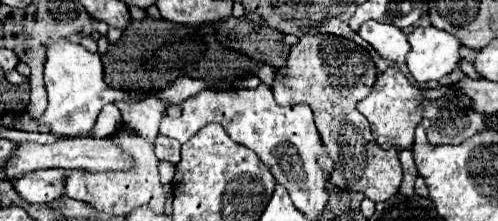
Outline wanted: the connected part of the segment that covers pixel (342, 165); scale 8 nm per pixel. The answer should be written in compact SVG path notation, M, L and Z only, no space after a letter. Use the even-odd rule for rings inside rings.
M304 35L282 69L276 71L272 85L274 99L280 105L308 103L314 111L316 127L324 139L328 155L334 159L330 183L346 191L360 191L370 201L386 201L392 197L402 181L402 167L396 149L382 149L370 133L366 117L358 113L356 103L360 95L368 95L374 79L378 77L376 65L368 51L350 39L336 35ZM366 143L366 161L364 161Z

